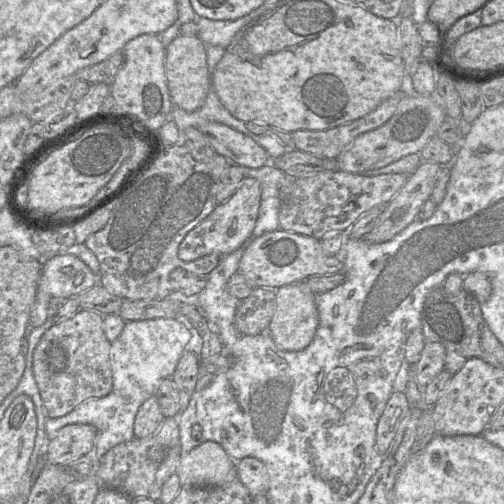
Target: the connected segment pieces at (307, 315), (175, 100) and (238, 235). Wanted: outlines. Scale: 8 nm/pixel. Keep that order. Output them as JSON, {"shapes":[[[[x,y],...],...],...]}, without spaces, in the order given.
{"shapes":[[[[305,280],[276,290],[276,308],[268,327],[268,333],[278,349],[290,352],[305,349],[314,339],[318,325],[319,314],[315,294],[312,293]]],[[[180,34],[166,47],[165,71],[172,107],[177,106],[187,112],[198,110],[211,89],[206,44],[198,36]]],[[[245,178],[235,193],[200,224],[194,227],[178,248],[178,257],[184,262],[194,261],[211,253],[227,255],[237,250],[252,234],[261,202],[261,188],[254,178]]]]}

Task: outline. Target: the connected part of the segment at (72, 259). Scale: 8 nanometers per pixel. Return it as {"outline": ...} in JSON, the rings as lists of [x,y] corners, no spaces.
{"outline":[[[58,254],[42,265],[37,290],[51,298],[70,298],[97,283],[98,276],[82,260],[71,254]]]}

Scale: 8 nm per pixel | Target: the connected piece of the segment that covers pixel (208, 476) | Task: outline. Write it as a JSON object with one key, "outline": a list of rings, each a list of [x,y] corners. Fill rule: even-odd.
{"outline":[[[214,441],[182,455],[176,473],[182,486],[221,486],[237,477],[235,461]]]}

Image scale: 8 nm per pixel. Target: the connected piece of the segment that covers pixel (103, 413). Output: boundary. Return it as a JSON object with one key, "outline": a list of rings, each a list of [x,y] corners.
{"outline":[[[157,318],[151,320],[128,321],[119,335],[111,343],[110,363],[112,369],[112,390],[101,398],[89,398],[77,405],[71,412],[58,418],[49,418],[45,423],[48,440],[57,436],[58,431],[69,424],[90,424],[97,430],[92,454],[98,460],[114,446],[134,438],[134,420],[139,407],[154,395],[161,381],[171,378],[176,365],[189,342],[191,334],[183,323],[174,319]]]}

